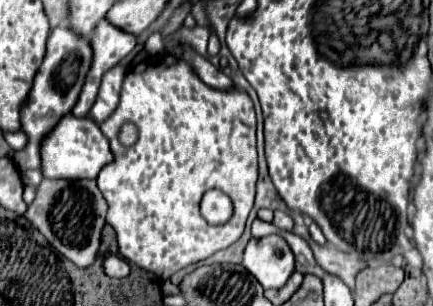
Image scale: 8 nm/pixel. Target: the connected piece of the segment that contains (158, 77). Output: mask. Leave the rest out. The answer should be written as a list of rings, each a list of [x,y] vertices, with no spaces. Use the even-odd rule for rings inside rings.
[[[173,54],[167,56],[173,58],[173,64],[171,60],[163,60],[167,70],[153,72],[151,64],[137,64],[129,70],[117,110],[101,124],[115,162],[107,164],[97,178],[97,186],[109,204],[107,224],[117,232],[121,256],[147,272],[155,272],[163,280],[239,240],[253,208],[257,182],[255,110],[251,98],[237,88],[229,92],[211,88],[189,62],[177,60]],[[165,96],[173,102],[173,106],[169,104],[173,108],[169,114],[157,102]],[[125,122],[135,124],[139,130],[133,146],[119,142],[119,132]],[[183,128],[187,140],[177,140],[179,148],[175,156],[175,138],[181,138]],[[211,188],[223,190],[233,200],[235,212],[227,224],[211,226],[199,214],[199,202]]]

